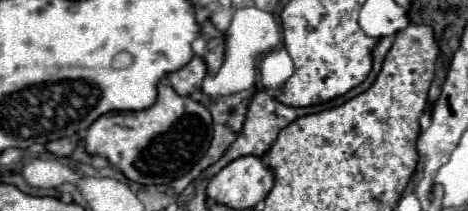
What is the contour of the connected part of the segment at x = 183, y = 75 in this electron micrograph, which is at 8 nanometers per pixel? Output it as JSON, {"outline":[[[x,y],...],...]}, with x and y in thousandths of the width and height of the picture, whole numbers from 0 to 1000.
{"outline":[[[412,265],[391,322],[361,341],[357,389],[370,408],[370,427],[387,455],[404,455],[408,436],[429,417],[429,389],[442,351],[442,313],[425,265]]]}

